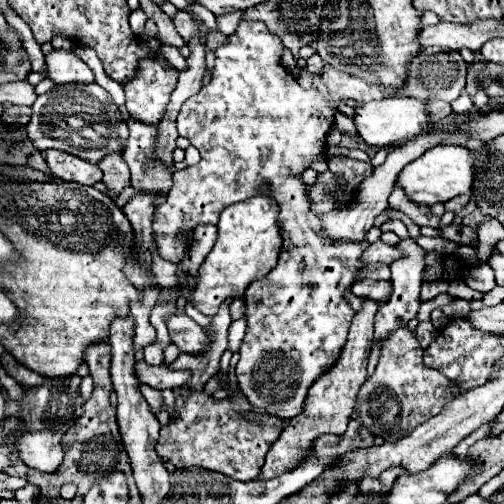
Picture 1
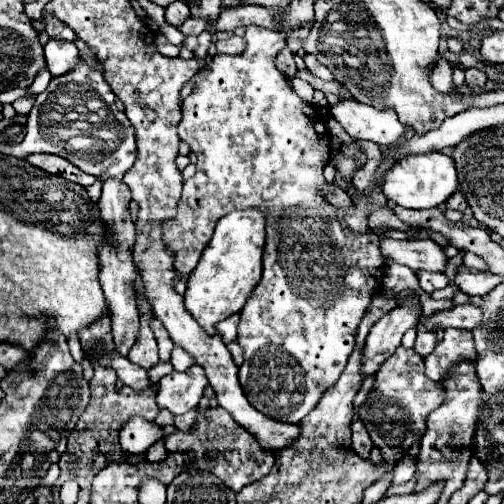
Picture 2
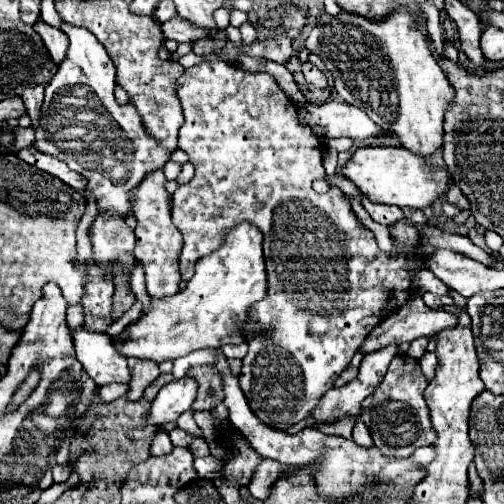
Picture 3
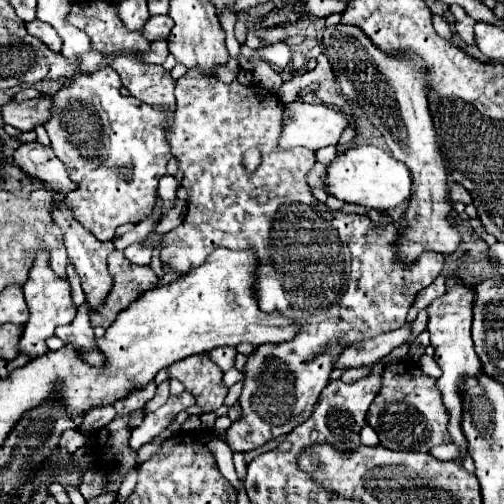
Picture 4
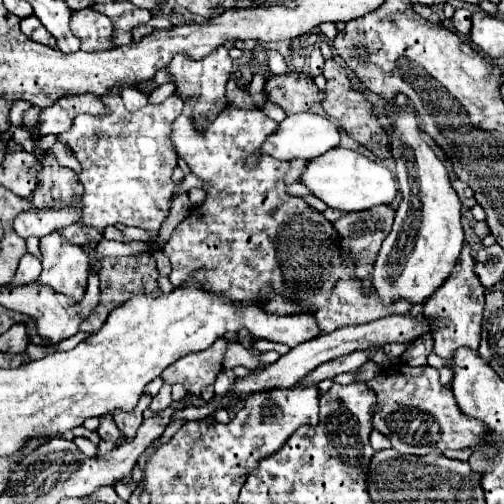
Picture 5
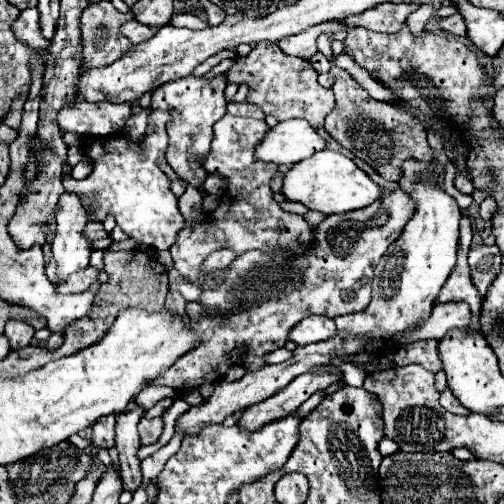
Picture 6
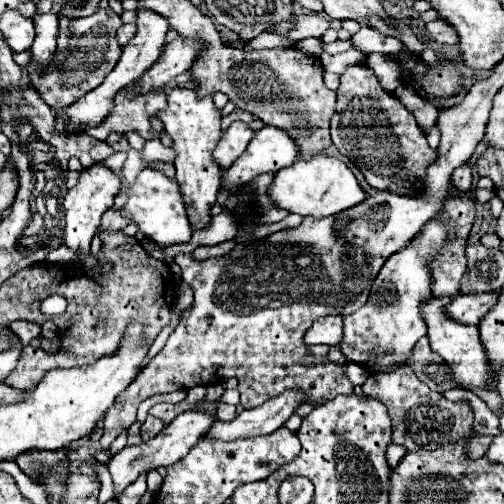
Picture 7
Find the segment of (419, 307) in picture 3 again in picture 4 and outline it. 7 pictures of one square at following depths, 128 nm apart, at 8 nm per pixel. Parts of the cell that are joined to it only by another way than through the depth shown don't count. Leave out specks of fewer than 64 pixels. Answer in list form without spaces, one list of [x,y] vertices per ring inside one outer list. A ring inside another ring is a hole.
[[[406,322],[400,330],[384,332],[370,340],[360,340],[356,344],[350,344],[340,354],[340,360],[336,360],[336,368],[348,370],[348,368],[370,366],[370,364],[382,360],[386,354],[390,354],[396,346],[404,344],[408,340],[408,336],[410,336],[410,322]]]

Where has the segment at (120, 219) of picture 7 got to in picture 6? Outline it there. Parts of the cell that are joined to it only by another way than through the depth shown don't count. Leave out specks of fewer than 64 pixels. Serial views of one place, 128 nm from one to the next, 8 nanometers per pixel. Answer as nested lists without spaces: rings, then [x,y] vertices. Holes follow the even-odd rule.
[[[90,222],[88,226],[86,226],[86,230],[84,230],[84,236],[92,242],[92,240],[100,240],[100,238],[108,238],[110,234],[104,230],[104,226],[102,226],[102,222]]]

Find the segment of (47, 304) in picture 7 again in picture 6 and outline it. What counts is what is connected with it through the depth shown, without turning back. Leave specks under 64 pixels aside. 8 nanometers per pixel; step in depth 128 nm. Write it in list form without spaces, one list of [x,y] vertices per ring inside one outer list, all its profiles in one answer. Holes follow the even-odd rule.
[[[89,265],[83,270],[71,274],[64,283],[56,288],[56,291],[60,294],[83,292],[97,280],[98,273]]]

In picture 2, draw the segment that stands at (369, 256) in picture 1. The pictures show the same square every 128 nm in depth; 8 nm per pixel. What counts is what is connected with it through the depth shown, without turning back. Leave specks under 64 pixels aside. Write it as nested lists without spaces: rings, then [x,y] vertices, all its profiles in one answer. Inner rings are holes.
[[[382,240],[382,254],[392,258],[408,268],[428,270],[428,272],[446,272],[448,258],[444,248],[432,240]]]

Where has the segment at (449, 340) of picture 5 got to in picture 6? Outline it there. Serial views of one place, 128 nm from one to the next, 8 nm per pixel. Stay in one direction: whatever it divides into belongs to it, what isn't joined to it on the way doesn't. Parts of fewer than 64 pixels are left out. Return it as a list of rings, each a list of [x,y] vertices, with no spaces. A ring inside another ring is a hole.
[[[462,216],[460,220],[460,240],[458,240],[458,260],[456,268],[452,270],[452,276],[448,276],[444,288],[440,290],[440,296],[436,298],[436,304],[442,302],[468,302],[472,308],[472,324],[470,330],[480,330],[480,306],[482,300],[478,296],[478,290],[474,288],[470,280],[470,268],[468,268],[468,250],[472,240],[472,220]]]

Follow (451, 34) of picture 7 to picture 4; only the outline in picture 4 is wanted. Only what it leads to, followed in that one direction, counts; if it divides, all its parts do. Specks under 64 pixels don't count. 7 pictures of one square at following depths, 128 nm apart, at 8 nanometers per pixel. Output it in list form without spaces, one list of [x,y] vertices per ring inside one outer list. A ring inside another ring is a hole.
[[[450,6],[450,12],[456,18],[456,32],[458,32],[458,36],[466,44],[474,44],[474,24],[476,24],[476,20],[472,20],[472,16],[468,16],[460,6]]]

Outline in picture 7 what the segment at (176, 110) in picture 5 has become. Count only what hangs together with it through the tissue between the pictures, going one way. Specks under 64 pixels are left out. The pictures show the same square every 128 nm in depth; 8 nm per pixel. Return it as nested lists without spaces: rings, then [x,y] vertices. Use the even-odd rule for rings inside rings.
[[[116,152],[114,156],[110,156],[110,158],[106,160],[108,168],[112,168],[112,172],[114,172],[118,178],[122,178],[122,182],[124,182],[124,176],[122,176],[122,164],[124,164],[124,160],[126,160],[126,154],[124,154],[124,152]],[[144,168],[138,174],[136,182],[128,188],[126,212],[130,214],[130,220],[134,220],[138,224],[140,232],[144,232],[148,238],[152,238],[162,248],[170,246],[170,244],[178,244],[178,242],[188,242],[192,236],[192,228],[188,224],[182,194],[178,190],[176,180],[168,178],[166,174],[162,174],[158,170]]]

